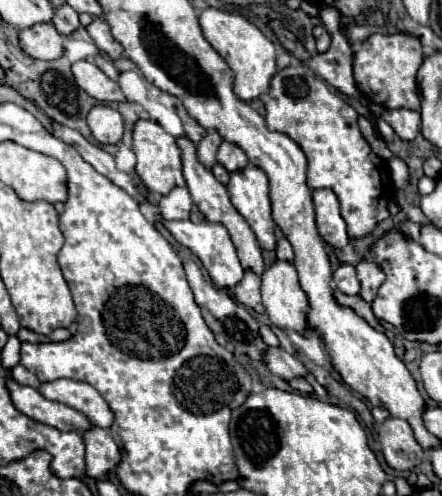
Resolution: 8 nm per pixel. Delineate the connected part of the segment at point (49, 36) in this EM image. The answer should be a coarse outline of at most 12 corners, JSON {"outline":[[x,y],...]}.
{"outline":[[52,22],[18,34],[22,50],[38,60],[56,60],[64,38]]}

